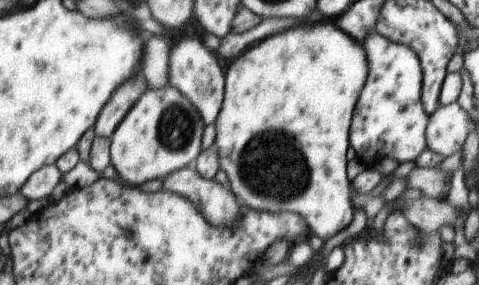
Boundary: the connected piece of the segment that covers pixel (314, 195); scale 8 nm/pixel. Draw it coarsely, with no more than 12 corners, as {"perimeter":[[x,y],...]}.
{"perimeter":[[315,18],[224,72],[235,198],[352,220],[348,124],[364,44]]}

